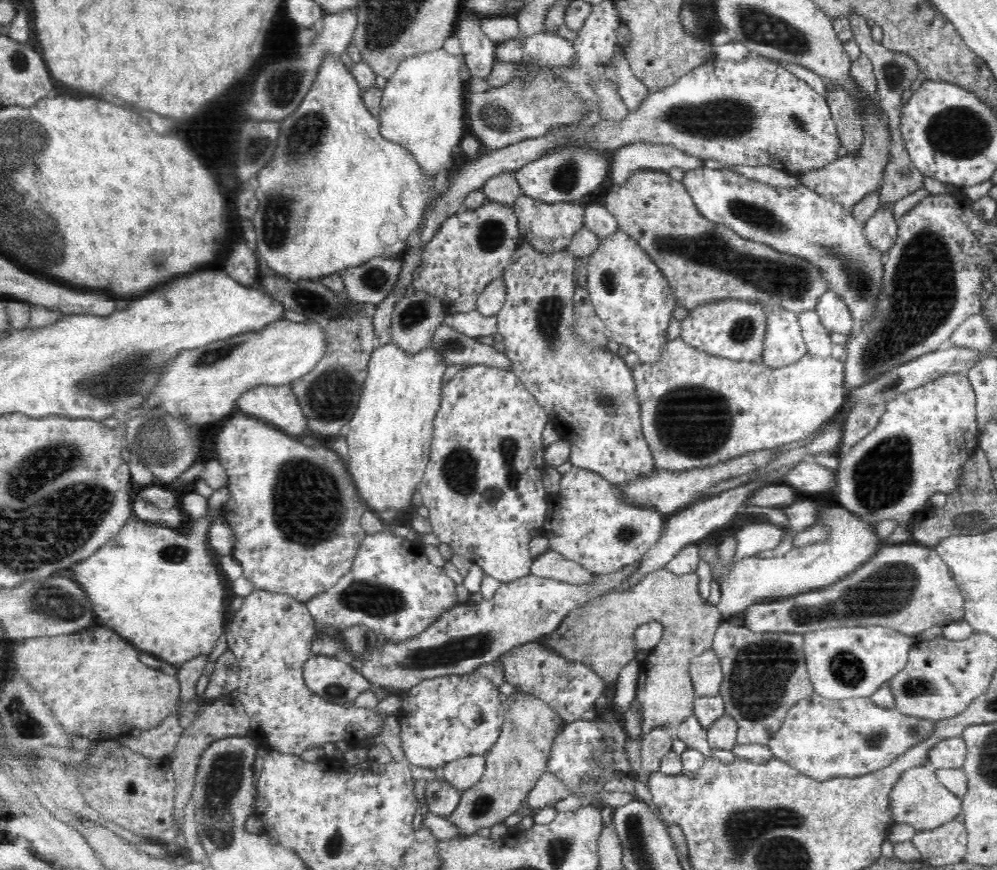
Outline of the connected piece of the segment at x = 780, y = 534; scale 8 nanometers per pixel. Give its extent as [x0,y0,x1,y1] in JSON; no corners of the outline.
[733,523,786,561]

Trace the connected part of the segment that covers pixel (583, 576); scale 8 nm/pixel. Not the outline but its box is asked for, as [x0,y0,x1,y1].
[531,548,596,586]

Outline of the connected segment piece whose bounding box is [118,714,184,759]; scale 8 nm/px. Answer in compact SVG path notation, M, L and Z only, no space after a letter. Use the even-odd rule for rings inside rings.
M172 714L164 718L156 728L140 732L138 737L127 734L120 737L118 742L148 758L164 759L174 752L183 728L179 715Z

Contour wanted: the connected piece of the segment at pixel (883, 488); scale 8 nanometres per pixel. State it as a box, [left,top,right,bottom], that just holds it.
[836,373,980,528]

